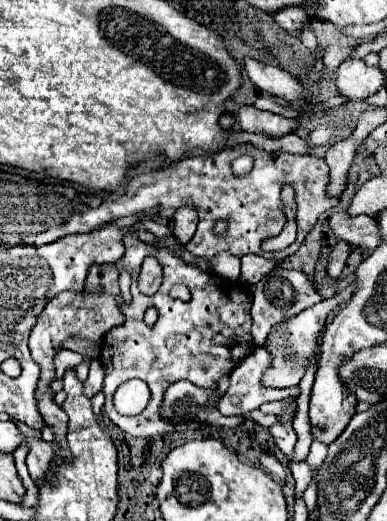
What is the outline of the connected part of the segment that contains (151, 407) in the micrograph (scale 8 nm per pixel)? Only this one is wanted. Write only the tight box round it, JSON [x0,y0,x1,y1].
[84,219,255,437]

